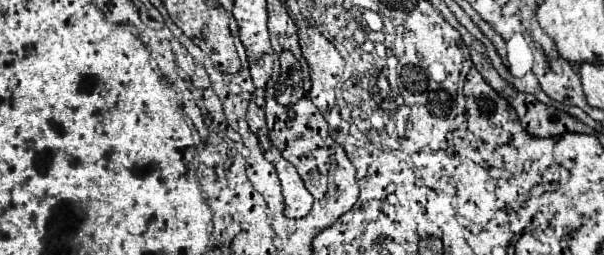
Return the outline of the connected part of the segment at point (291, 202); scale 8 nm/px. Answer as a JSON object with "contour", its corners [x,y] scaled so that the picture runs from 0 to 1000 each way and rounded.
{"contour":[[[462,620],[455,635],[455,659],[459,659],[462,706],[465,706],[465,737],[469,737],[472,839],[475,839],[475,851],[487,859],[507,847],[517,812],[518,773],[502,722],[498,690],[469,620]]]}

